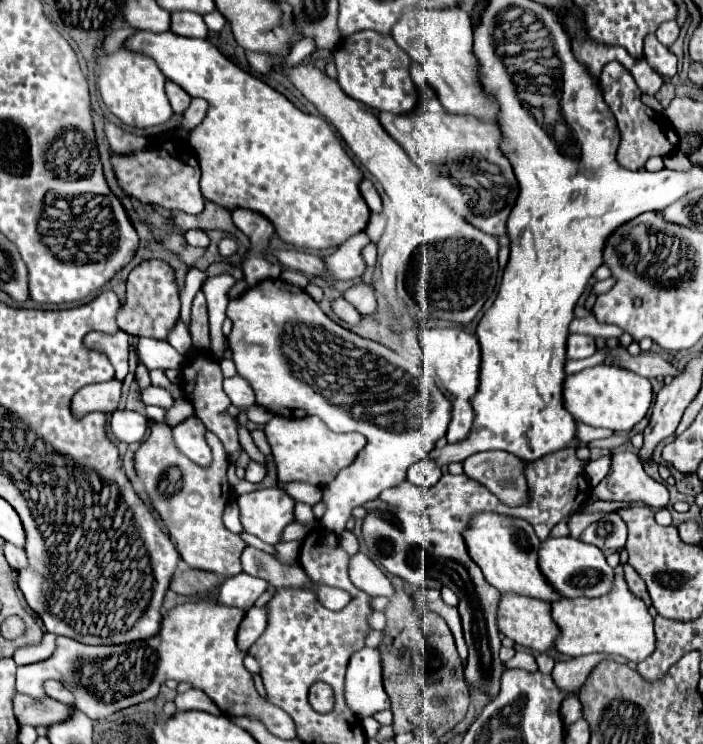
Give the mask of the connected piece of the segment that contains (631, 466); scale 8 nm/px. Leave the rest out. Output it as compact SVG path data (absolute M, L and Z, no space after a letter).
M616 450L612 452L612 464L608 476L594 488L600 500L630 500L644 502L652 508L666 508L668 488L664 482L652 480L632 452Z

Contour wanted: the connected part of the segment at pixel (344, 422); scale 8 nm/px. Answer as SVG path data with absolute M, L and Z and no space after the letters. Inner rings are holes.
M264 280L248 288L240 298L232 300L226 316L234 324L228 336L228 346L232 350L236 370L252 386L256 404L290 418L314 414L334 432L360 432L368 438L366 448L352 462L352 466L340 470L338 476L324 488L322 502L326 506L326 514L320 524L328 532L340 536L352 508L378 498L382 490L407 480L408 468L426 458L434 450L436 442L446 436L452 418L452 400L442 394L434 380L390 348L366 340L332 322L302 288L294 288L282 280Z

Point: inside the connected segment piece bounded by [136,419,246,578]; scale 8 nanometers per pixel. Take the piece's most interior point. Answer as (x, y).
(190, 499)

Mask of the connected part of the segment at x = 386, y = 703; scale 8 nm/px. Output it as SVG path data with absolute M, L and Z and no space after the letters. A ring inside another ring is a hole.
M362 648L352 654L346 670L344 698L360 720L390 708L390 700L382 688L380 652L376 648Z

